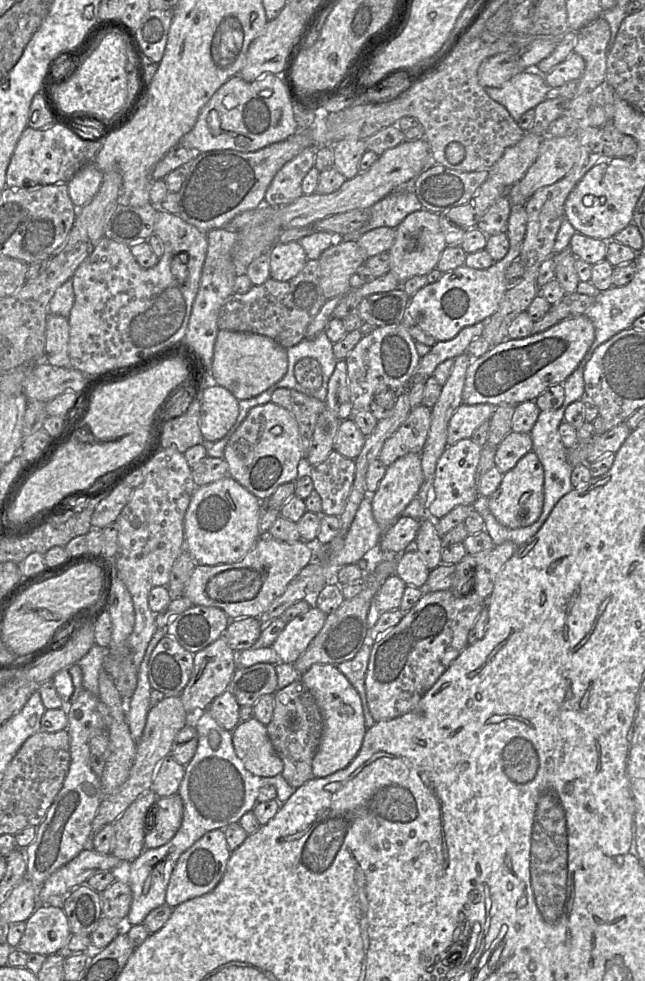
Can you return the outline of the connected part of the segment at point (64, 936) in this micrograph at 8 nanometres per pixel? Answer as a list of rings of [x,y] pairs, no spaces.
[[[39,904],[26,921],[17,947],[27,954],[49,956],[63,948],[71,935],[67,916],[60,905]]]

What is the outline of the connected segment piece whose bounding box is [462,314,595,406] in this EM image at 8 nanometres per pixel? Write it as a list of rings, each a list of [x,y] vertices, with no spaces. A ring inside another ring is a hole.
[[[585,314],[563,319],[545,331],[524,338],[506,338],[471,361],[466,372],[462,403],[499,406],[535,401],[546,388],[563,383],[574,372],[594,339],[593,323]]]

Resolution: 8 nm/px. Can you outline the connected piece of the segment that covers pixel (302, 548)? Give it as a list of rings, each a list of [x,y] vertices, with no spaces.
[[[269,535],[261,536],[239,562],[215,566],[196,565],[182,596],[188,598],[193,606],[219,608],[230,620],[259,618],[284,593],[293,578],[313,560],[316,560],[315,546],[310,543],[303,540],[288,543]]]

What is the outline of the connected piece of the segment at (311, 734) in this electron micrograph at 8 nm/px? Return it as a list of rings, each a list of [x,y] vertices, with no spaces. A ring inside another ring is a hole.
[[[301,678],[274,693],[274,710],[266,726],[271,743],[283,762],[281,775],[295,789],[314,778],[312,760],[323,731],[323,717],[313,695]]]

